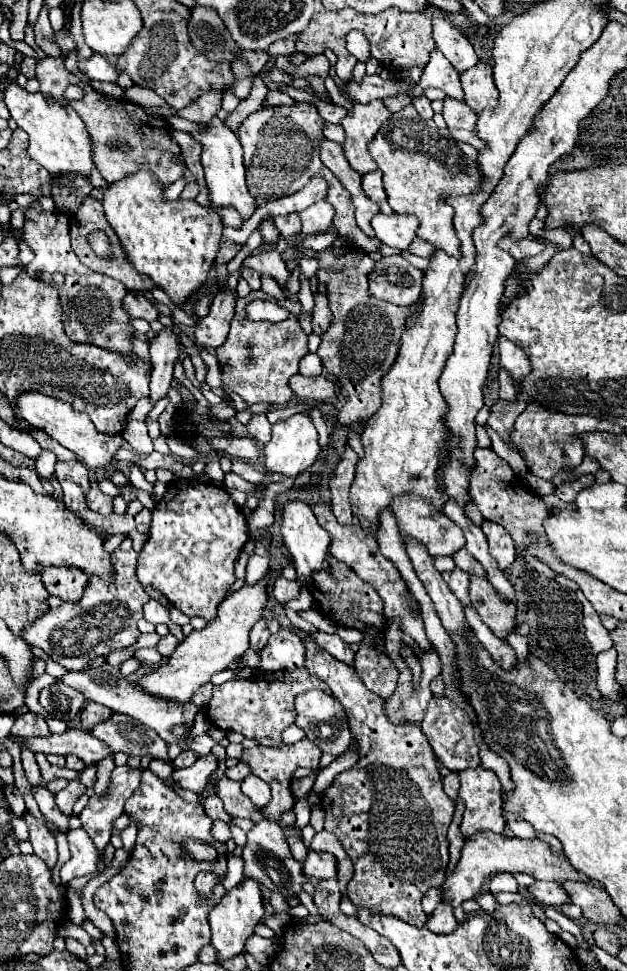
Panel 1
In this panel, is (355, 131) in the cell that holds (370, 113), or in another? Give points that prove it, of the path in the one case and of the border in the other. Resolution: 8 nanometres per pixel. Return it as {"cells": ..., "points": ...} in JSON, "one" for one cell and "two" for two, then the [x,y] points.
{"cells":"one","points":[[360,117]]}

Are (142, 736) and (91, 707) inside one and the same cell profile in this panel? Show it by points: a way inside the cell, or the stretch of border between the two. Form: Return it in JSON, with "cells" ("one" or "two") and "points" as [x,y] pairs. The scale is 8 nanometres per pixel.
{"cells":"two","points":[[92,732],[92,729],[96,725],[104,723],[104,721],[110,719],[110,717],[113,715],[113,712]]}

